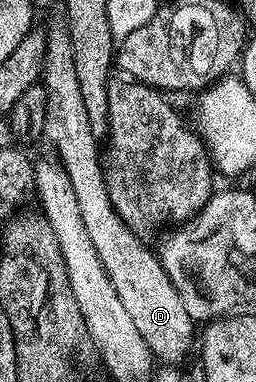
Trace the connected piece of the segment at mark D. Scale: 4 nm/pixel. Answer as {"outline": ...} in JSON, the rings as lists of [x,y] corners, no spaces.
{"outline":[[[59,24],[48,30],[46,40],[46,59],[42,65],[41,84],[47,92],[46,127],[45,137],[50,137],[52,145],[58,149],[57,161],[66,170],[71,180],[72,189],[76,192],[76,201],[80,206],[80,216],[83,217],[84,228],[91,237],[92,244],[103,262],[113,288],[116,288],[116,296],[120,296],[121,303],[137,325],[140,335],[151,349],[153,357],[162,364],[182,364],[190,354],[190,349],[196,346],[196,324],[192,316],[188,316],[188,308],[184,308],[184,300],[180,300],[180,292],[168,280],[168,272],[164,272],[161,257],[154,254],[145,246],[143,239],[134,231],[126,227],[126,221],[114,210],[110,199],[110,193],[106,187],[106,175],[103,163],[98,163],[99,139],[95,138],[90,121],[88,120],[88,108],[84,106],[84,96],[80,96],[80,80],[76,80],[76,64],[74,63],[74,49],[70,39],[70,31],[65,25]]]}

